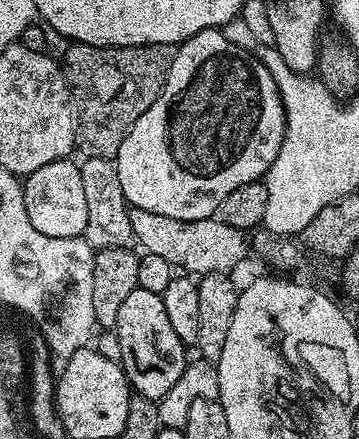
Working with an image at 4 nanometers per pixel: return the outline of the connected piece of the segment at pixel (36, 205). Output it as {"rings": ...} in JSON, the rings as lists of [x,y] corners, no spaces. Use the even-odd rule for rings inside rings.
{"rings":[[[68,157],[49,161],[49,165],[41,165],[41,169],[37,169],[22,180],[26,212],[29,213],[29,219],[33,221],[34,228],[40,233],[45,233],[46,237],[77,238],[87,230],[89,208],[85,205],[81,166],[78,162],[74,163],[73,160],[74,158]]]}

